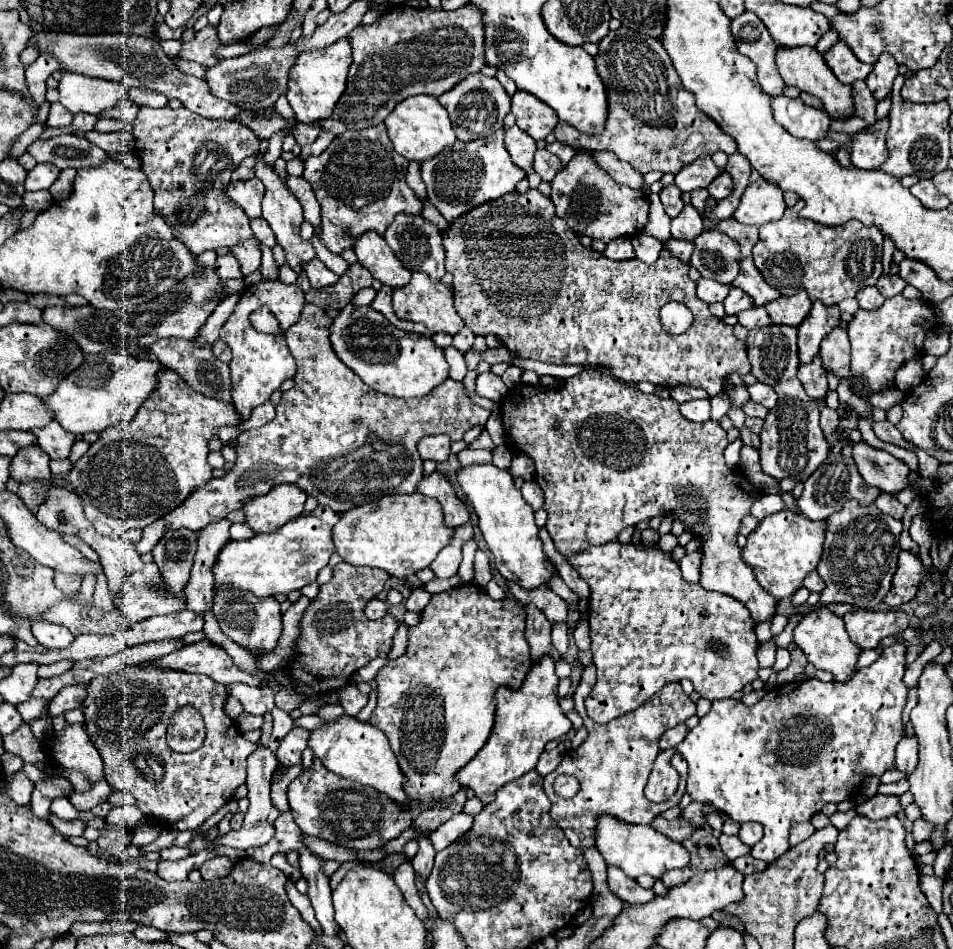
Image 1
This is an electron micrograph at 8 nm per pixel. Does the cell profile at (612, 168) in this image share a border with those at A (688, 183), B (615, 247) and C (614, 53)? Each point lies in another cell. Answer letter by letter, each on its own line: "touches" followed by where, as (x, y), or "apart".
A: apart
B: apart
C: touches (620, 159)

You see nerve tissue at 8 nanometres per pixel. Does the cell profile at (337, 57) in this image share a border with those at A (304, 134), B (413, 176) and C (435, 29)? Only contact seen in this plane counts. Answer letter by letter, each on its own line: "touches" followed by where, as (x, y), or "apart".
A: touches (305, 123)
B: apart
C: touches (345, 81)

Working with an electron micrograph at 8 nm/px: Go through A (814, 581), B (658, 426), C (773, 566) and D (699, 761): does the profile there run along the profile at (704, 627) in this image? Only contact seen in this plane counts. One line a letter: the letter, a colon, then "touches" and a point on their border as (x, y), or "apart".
A: apart
B: touches (732, 597)
C: apart
D: touches (722, 698)

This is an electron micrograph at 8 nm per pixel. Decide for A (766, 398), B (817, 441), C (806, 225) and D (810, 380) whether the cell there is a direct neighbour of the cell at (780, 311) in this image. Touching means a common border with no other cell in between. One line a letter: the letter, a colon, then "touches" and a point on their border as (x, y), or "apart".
A: apart
B: touches (784, 324)
C: touches (798, 292)
D: apart

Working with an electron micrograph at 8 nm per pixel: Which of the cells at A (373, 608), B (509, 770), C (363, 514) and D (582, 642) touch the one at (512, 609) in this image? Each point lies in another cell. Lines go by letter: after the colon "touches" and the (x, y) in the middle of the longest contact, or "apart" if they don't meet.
A: apart
B: touches (493, 720)
C: apart
D: apart

